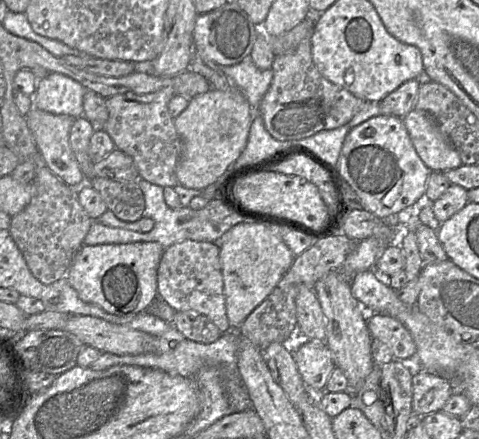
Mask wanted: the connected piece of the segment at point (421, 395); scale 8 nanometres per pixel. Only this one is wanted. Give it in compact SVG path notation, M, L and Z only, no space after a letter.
M414 373L412 377L412 411L414 417L440 411L452 395L448 380L428 373Z

